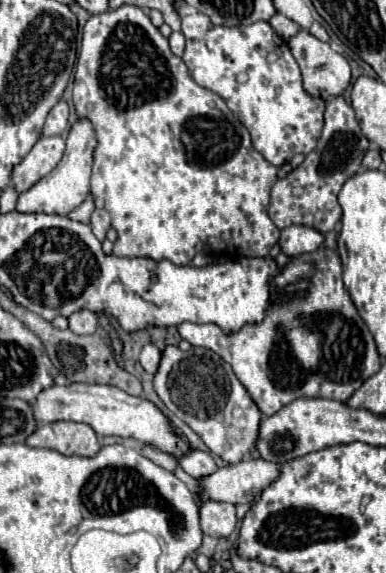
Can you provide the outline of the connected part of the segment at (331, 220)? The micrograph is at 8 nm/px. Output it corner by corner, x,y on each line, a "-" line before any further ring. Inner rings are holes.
333,96
325,104
325,128
317,148
305,156
305,162
299,168
289,172
283,180
277,180
271,190
269,218
275,222
277,228
303,224
323,234
329,232
341,218
337,194
345,180
359,170
361,160
369,148
369,140
359,128
353,106
343,96

